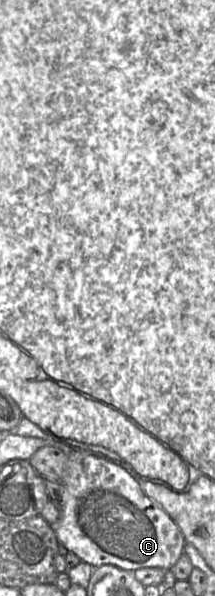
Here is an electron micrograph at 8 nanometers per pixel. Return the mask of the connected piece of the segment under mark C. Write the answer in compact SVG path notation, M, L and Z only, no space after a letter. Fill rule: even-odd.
M74 449L67 455L67 461L61 483L64 486L62 502L59 502L62 506L61 517L56 524L51 525L55 530L58 542L61 545L64 545L69 551L77 554L81 561L91 564L94 568L101 565L114 565L123 570L130 571L135 571L145 567L159 567L167 571L170 570L182 554L184 554L186 538L178 524L161 506L159 506L143 491L140 483L120 464L117 464L116 462L113 462L103 456L96 455L90 451Z

